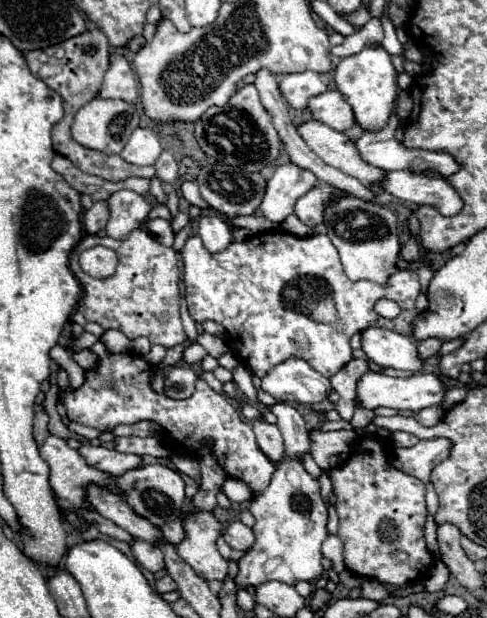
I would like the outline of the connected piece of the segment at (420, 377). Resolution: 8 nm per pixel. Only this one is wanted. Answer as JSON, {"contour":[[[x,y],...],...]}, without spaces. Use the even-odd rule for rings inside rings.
{"contour":[[[366,372],[356,384],[356,406],[368,408],[368,410],[388,406],[388,408],[394,408],[394,410],[420,412],[422,408],[442,404],[444,392],[446,392],[446,388],[444,388],[440,376],[436,376],[436,374],[414,374],[410,378],[392,378],[392,376],[386,376],[386,374]]]}

